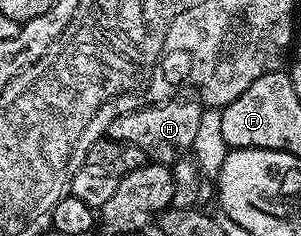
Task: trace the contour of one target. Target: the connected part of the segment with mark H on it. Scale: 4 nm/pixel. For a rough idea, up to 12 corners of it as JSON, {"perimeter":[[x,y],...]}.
{"perimeter":[[175,97],[124,113],[106,135],[172,165],[193,152],[204,110]]}

